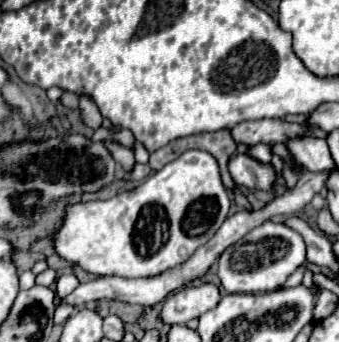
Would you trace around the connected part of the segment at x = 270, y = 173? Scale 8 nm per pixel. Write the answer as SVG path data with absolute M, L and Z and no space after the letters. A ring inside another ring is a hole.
M241 153L229 161L229 173L237 185L247 189L273 191L273 185L277 181L277 173L271 163L259 163L257 159Z

